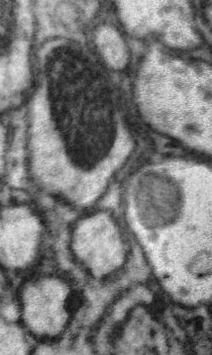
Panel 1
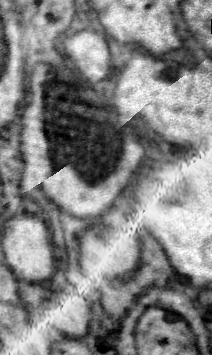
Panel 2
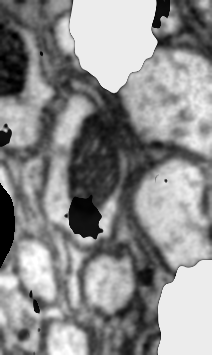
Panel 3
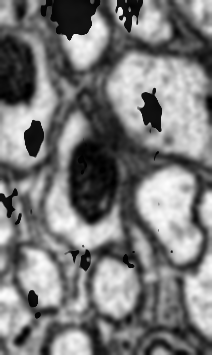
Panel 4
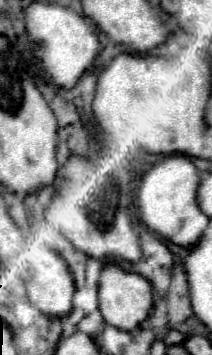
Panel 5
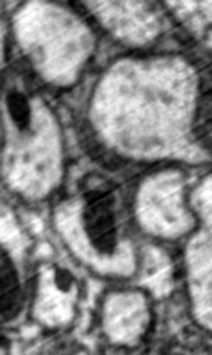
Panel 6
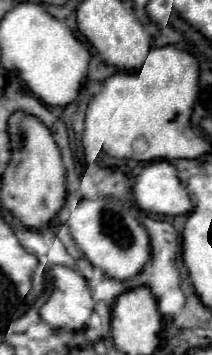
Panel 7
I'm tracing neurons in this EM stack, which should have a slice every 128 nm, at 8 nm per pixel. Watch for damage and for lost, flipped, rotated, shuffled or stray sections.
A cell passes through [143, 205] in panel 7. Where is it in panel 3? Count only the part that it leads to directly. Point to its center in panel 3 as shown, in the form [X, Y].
[169, 201]

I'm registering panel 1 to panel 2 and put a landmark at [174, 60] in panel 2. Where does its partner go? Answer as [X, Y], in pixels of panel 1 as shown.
[190, 54]

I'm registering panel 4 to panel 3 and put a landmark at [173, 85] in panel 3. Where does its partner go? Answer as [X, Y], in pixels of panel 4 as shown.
[172, 91]

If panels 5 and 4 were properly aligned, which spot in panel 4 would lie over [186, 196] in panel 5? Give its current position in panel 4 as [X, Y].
[181, 205]

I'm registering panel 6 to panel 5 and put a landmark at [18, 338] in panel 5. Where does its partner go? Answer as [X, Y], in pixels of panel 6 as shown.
[14, 343]

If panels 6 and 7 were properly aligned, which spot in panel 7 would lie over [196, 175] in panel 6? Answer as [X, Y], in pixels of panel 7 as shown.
[199, 165]

